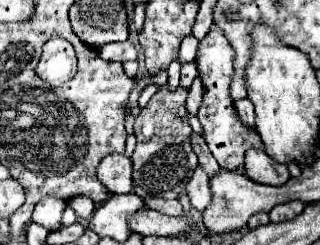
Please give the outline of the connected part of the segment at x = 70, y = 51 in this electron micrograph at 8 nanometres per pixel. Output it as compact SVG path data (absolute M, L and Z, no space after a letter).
M62 38L48 40L48 72L42 72L42 58L38 62L36 74L48 82L50 86L60 86L74 78L76 72L76 54L72 44L68 44Z

